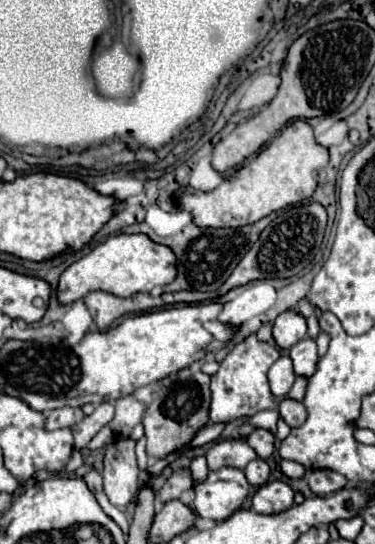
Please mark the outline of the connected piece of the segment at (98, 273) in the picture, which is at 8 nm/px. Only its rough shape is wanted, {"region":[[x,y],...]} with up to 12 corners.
{"region":[[111,235],[59,277],[57,301],[149,293],[175,255],[147,235]]}

